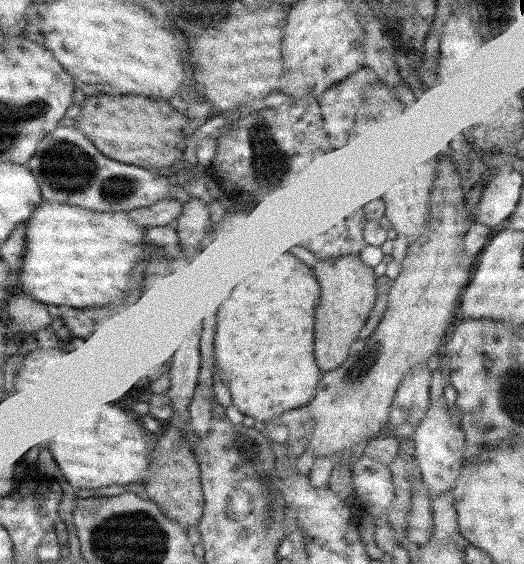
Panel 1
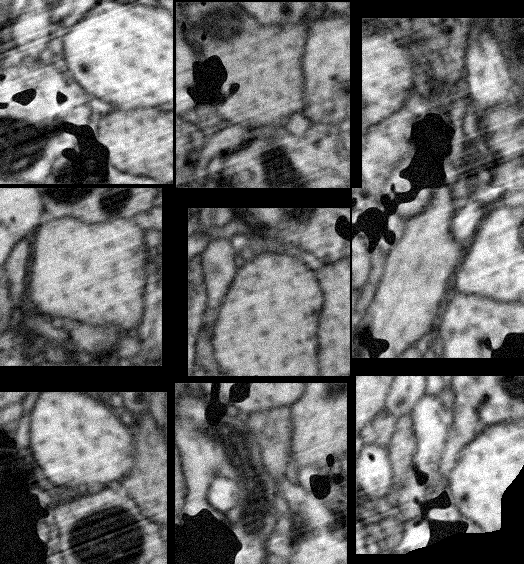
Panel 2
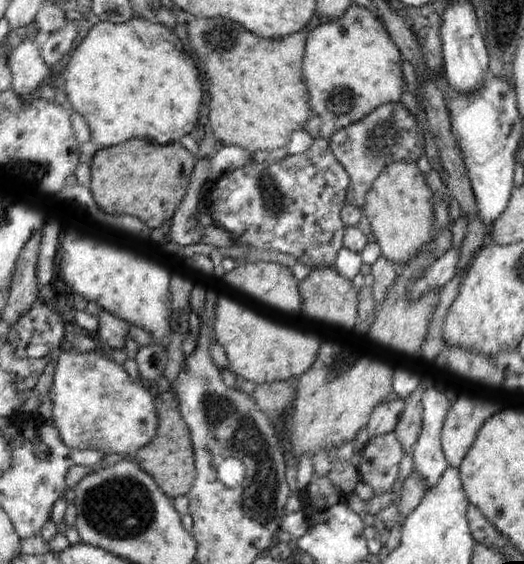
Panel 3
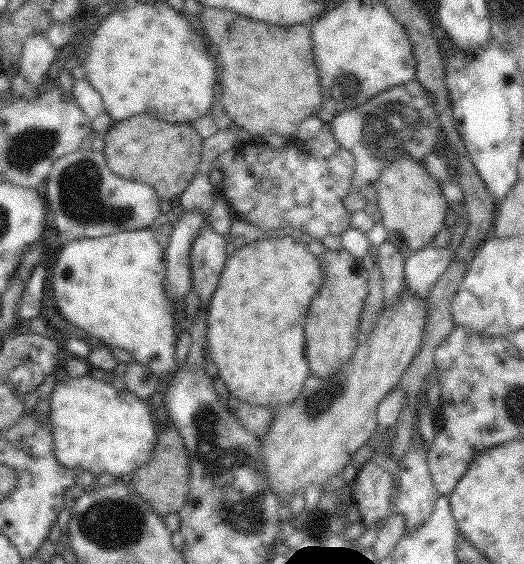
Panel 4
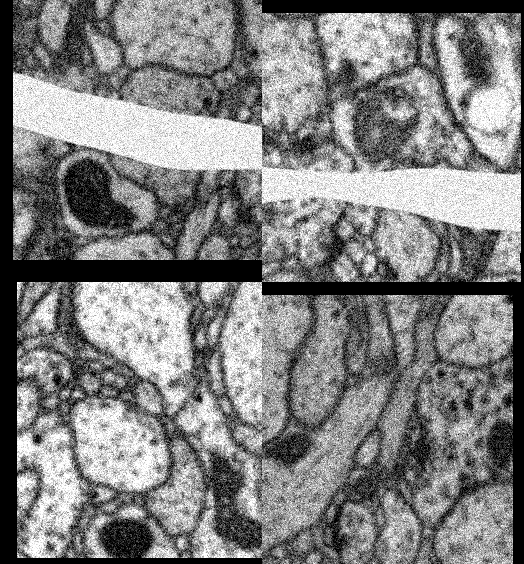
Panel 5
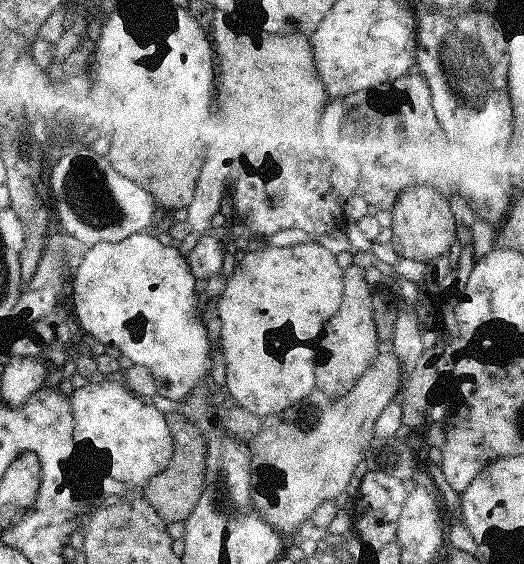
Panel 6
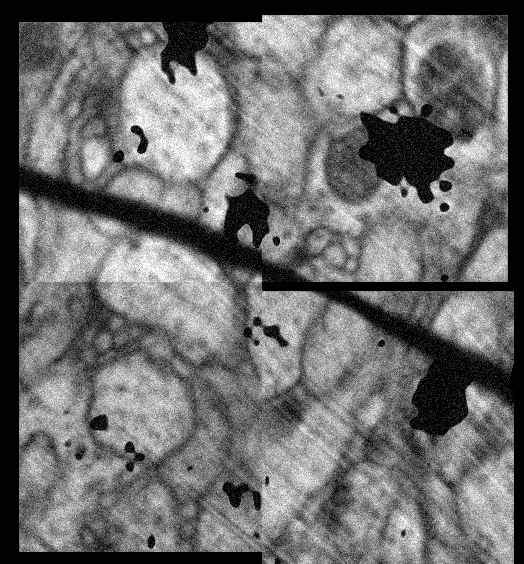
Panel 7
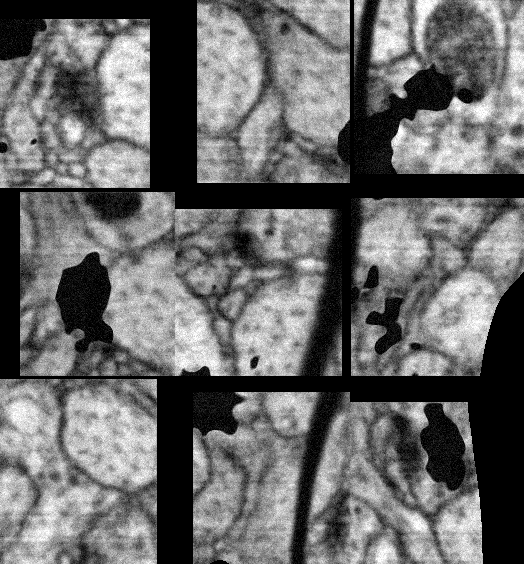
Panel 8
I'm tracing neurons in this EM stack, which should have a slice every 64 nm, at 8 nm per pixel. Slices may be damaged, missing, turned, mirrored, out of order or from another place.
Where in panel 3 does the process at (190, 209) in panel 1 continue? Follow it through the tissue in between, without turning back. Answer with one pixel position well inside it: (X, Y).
(234, 526)

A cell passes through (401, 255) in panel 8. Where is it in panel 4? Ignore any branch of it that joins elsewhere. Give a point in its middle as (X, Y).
(413, 209)

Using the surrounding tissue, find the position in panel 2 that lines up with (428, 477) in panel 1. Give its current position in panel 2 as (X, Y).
(423, 451)

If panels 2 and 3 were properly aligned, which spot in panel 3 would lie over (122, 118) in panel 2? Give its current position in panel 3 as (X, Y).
(112, 151)

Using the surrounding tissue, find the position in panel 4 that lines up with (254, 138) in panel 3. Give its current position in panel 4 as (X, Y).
(261, 120)

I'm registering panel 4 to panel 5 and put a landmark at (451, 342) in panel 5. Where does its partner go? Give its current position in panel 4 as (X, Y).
(466, 316)

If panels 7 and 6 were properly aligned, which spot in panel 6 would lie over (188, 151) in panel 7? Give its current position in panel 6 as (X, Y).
(173, 105)

